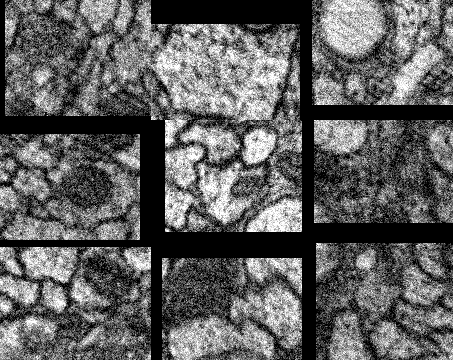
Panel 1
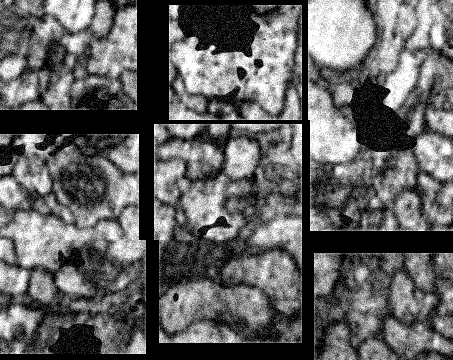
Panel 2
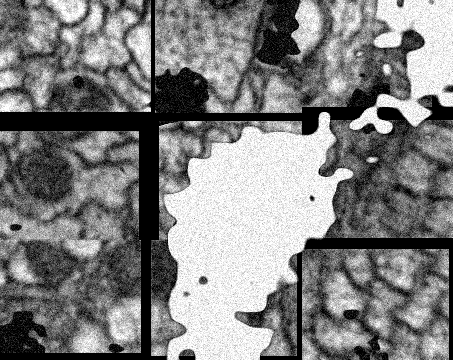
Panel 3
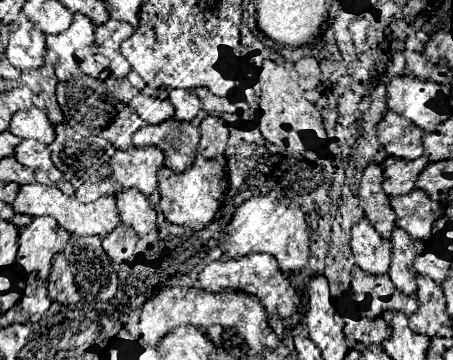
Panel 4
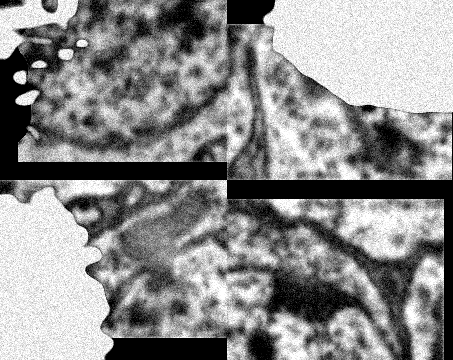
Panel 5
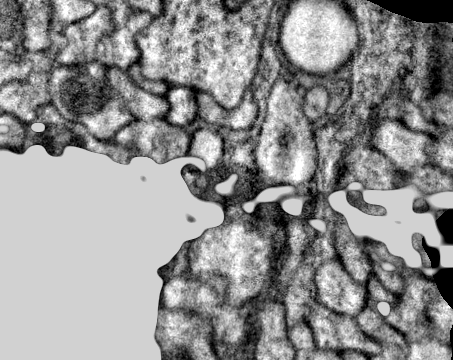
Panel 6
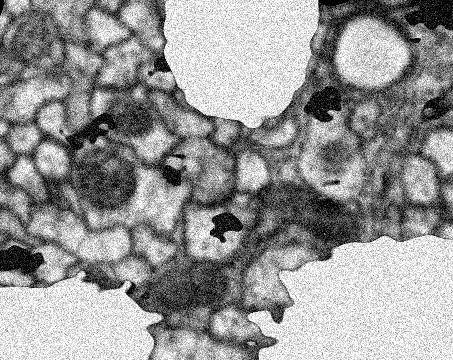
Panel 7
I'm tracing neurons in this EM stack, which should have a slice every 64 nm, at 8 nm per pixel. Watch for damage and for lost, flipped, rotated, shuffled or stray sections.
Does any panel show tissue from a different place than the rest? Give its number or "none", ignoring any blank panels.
5

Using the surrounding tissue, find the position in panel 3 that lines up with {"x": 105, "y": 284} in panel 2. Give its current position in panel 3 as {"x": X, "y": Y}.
{"x": 59, "y": 274}

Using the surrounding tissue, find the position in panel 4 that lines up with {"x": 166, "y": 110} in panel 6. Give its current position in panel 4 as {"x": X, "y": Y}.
{"x": 171, "y": 110}

